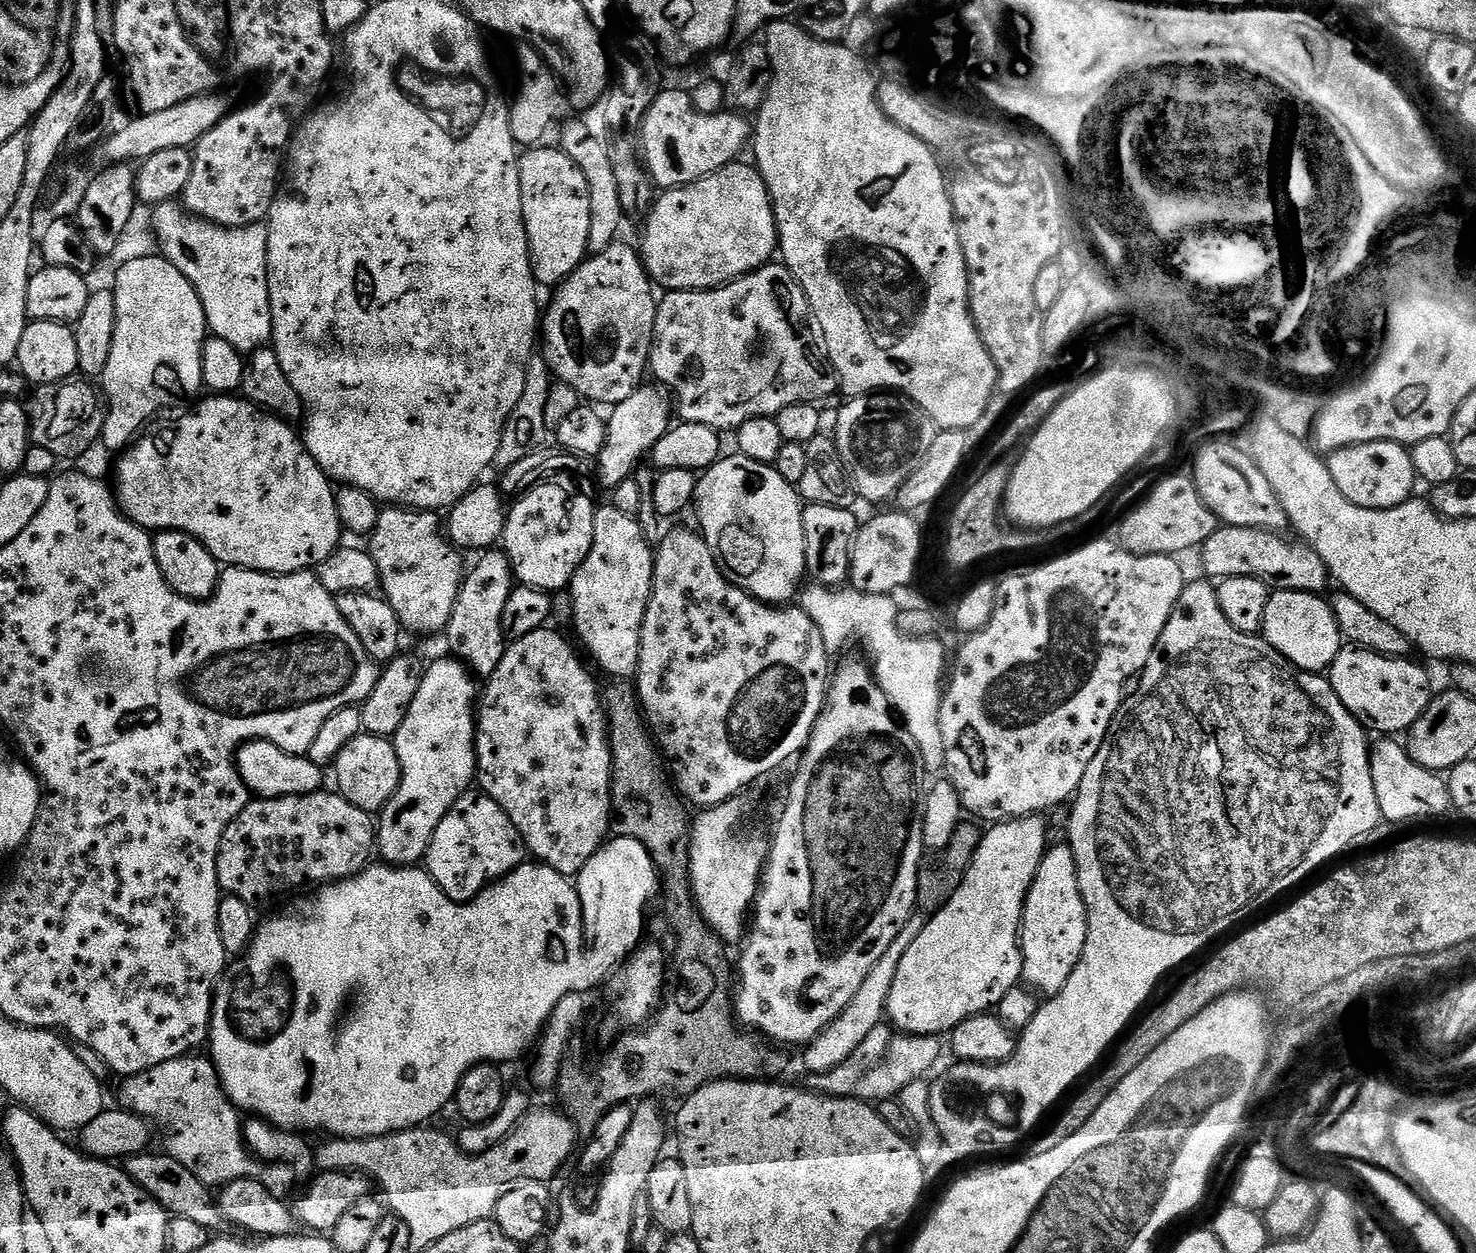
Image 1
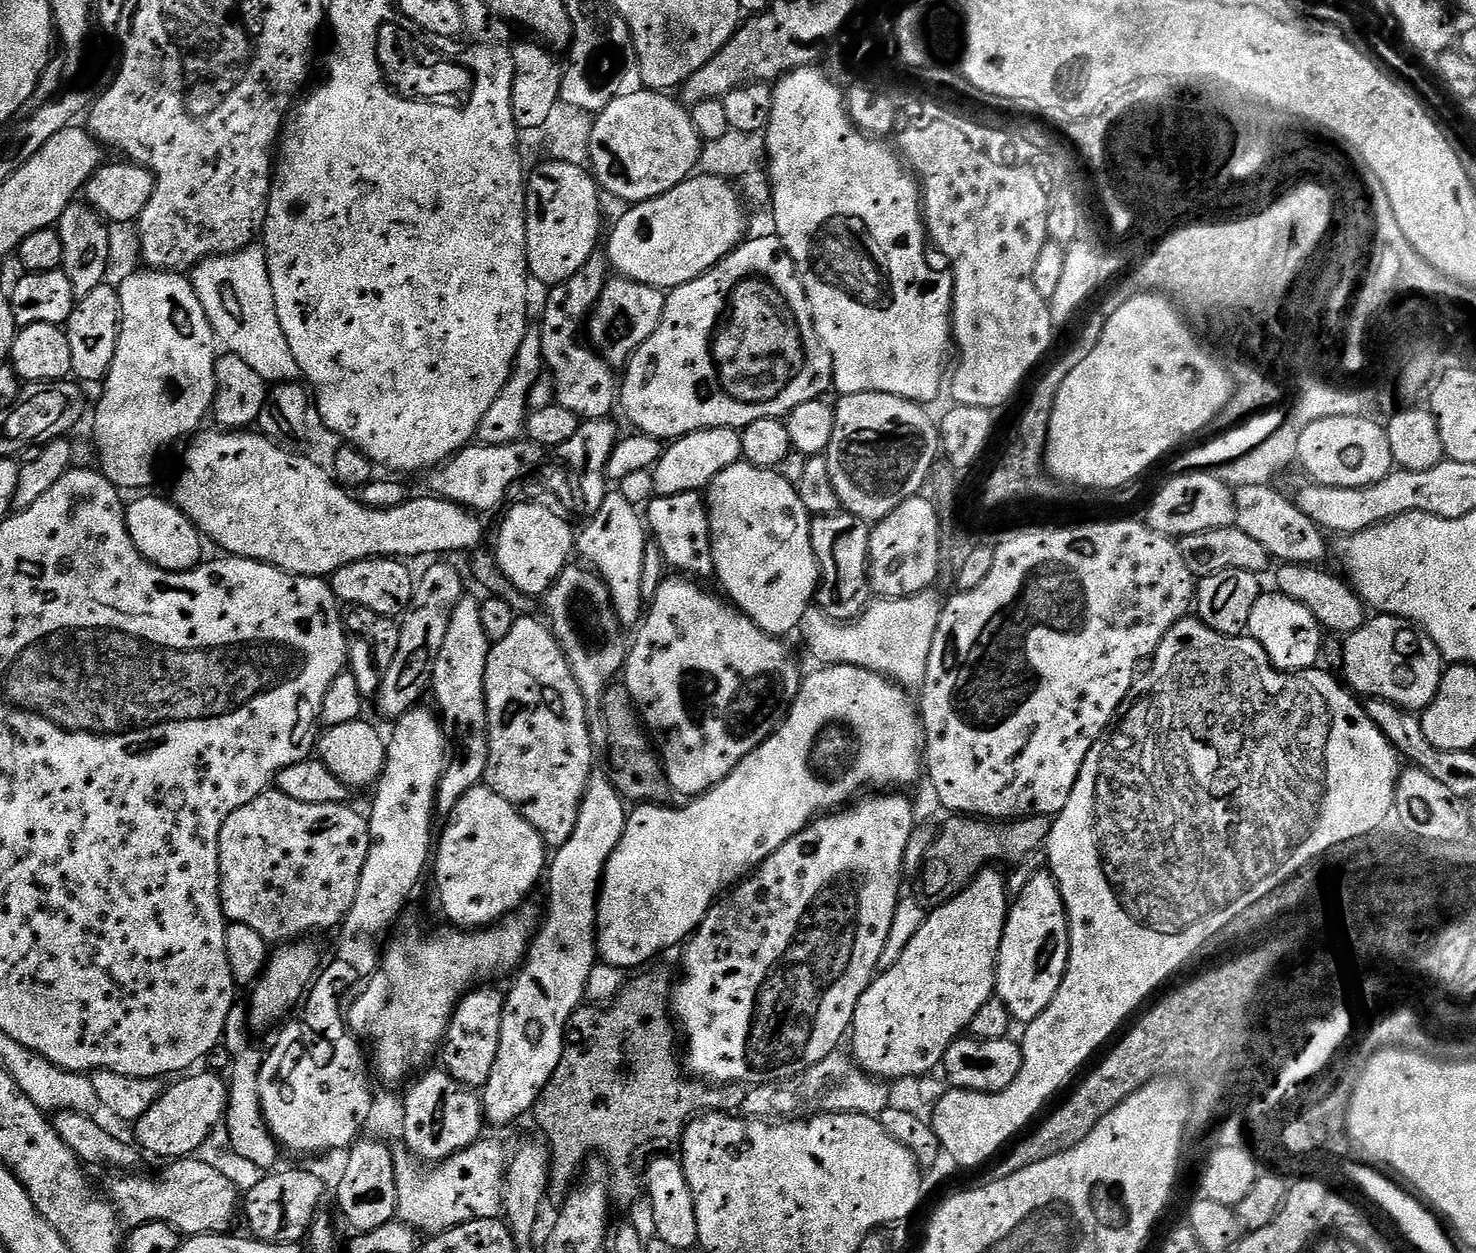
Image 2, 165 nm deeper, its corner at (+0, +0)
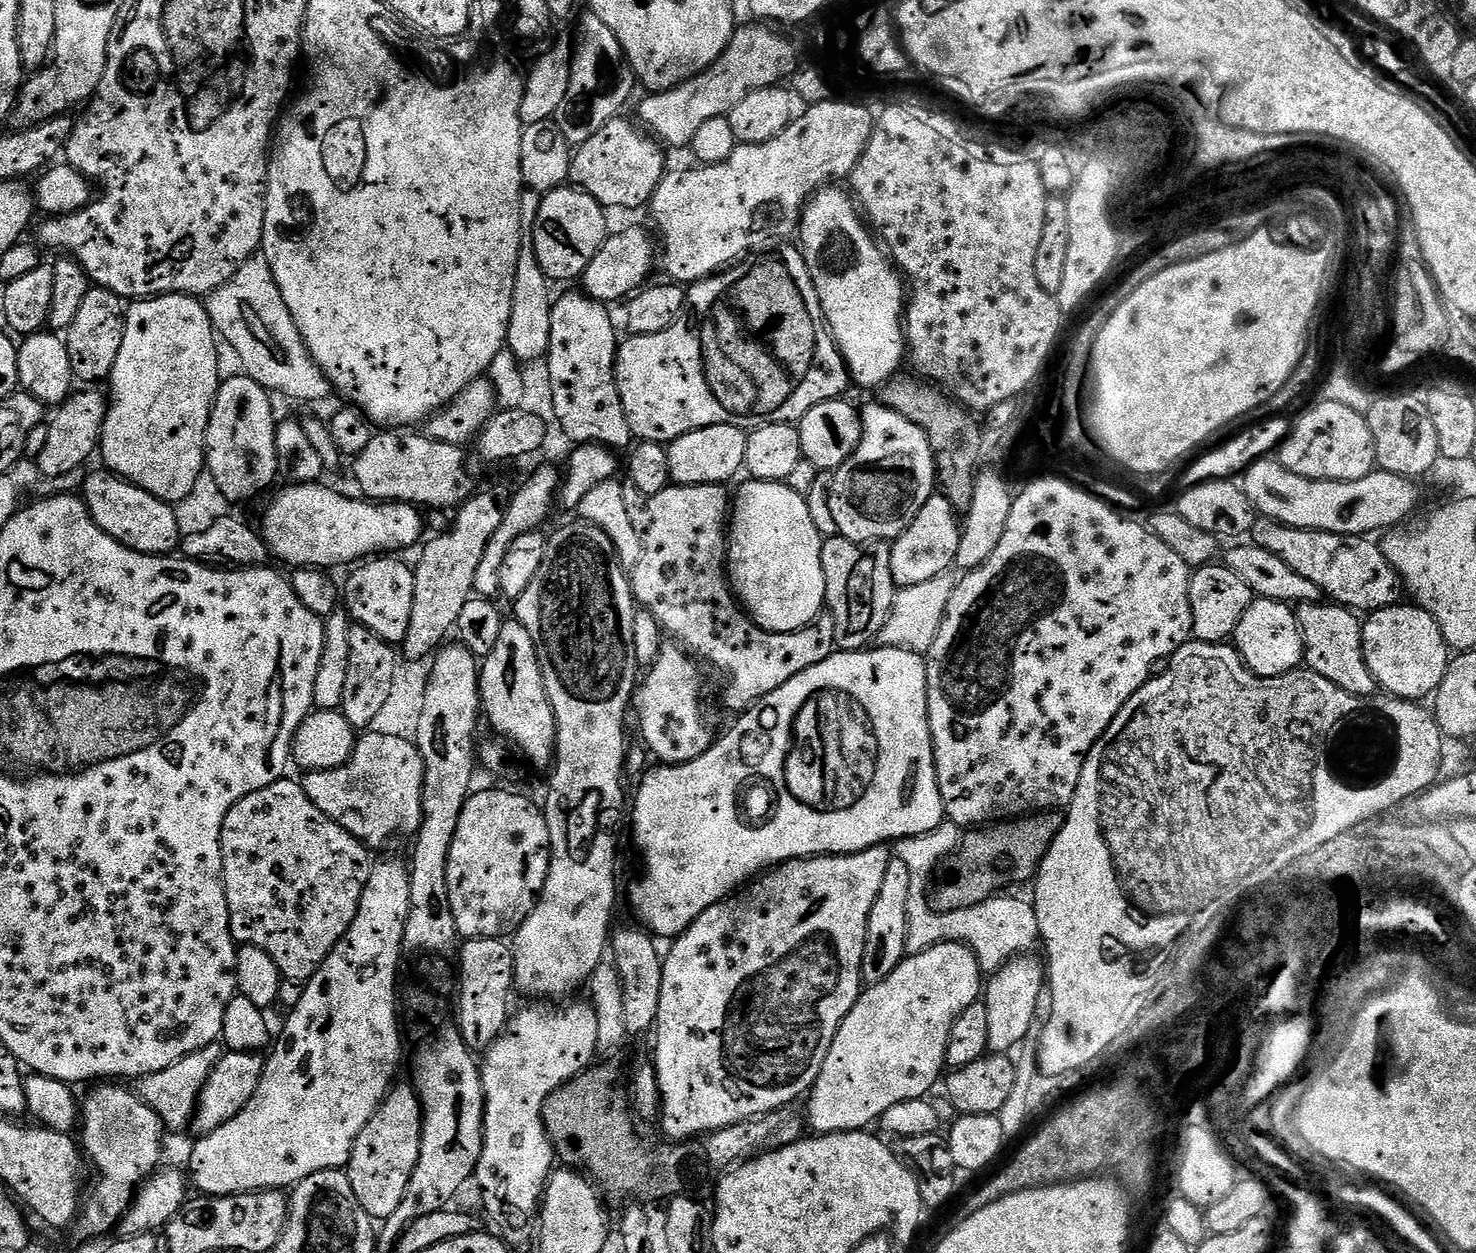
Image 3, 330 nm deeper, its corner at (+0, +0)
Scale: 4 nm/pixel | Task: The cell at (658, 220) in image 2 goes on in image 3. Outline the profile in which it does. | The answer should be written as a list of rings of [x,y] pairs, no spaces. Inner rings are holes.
[[[637,226],[623,234],[609,235],[598,254],[594,254],[590,266],[586,266],[582,277],[583,291],[609,306],[615,305],[615,300],[623,301],[641,291],[649,283],[648,275],[651,274],[652,267],[655,264],[657,267],[658,264],[658,244],[653,233],[649,232],[643,226]]]

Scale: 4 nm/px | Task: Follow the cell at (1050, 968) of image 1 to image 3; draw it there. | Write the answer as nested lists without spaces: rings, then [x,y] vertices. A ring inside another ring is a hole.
[[[1025,954],[1009,960],[990,976],[983,989],[982,1002],[986,1006],[990,1029],[988,1046],[993,1053],[1008,1054],[1019,1049],[1031,1024],[1038,1020],[1036,1011],[1040,1008],[1040,995],[1046,992],[1046,964],[1037,956]]]

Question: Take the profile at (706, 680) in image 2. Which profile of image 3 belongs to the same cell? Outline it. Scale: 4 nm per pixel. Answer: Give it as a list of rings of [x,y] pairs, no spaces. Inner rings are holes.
[[[672,642],[665,643],[657,660],[643,673],[642,679],[636,685],[634,712],[636,708],[636,716],[640,719],[640,732],[644,735],[643,747],[653,757],[656,755],[660,759],[657,761],[664,766],[690,762],[706,754],[706,750],[714,743],[714,736],[704,729],[704,712],[700,709],[700,668],[695,662],[697,663],[683,647]]]

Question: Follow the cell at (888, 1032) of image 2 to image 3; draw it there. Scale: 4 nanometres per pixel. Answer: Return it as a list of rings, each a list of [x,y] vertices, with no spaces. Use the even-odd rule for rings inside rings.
[[[941,943],[926,949],[922,953],[909,955],[897,966],[894,974],[890,974],[890,978],[865,987],[858,999],[856,999],[856,1004],[850,1010],[850,1014],[846,1014],[842,1026],[838,1026],[838,1034],[834,1034],[834,1042],[826,1054],[826,1062],[822,1062],[822,1070],[818,1074],[815,1084],[810,1089],[810,1095],[807,1097],[807,1100],[809,1099],[808,1108],[806,1107],[807,1127],[813,1133],[822,1136],[828,1136],[831,1132],[868,1130],[873,1127],[871,1124],[875,1125],[880,1117],[886,1114],[886,1110],[890,1110],[890,1106],[898,1106],[898,1102],[925,1099],[933,1091],[931,1088],[935,1086],[936,1079],[941,1079],[942,1073],[940,1074],[940,1071],[945,1071],[944,1059],[946,1058],[946,1042],[950,1038],[950,1026],[954,1026],[958,1014],[962,1014],[962,1010],[966,1010],[966,1006],[977,1003],[981,999],[982,980],[980,984],[980,978],[982,979],[982,971],[979,962],[976,960],[975,952],[964,943]]]

